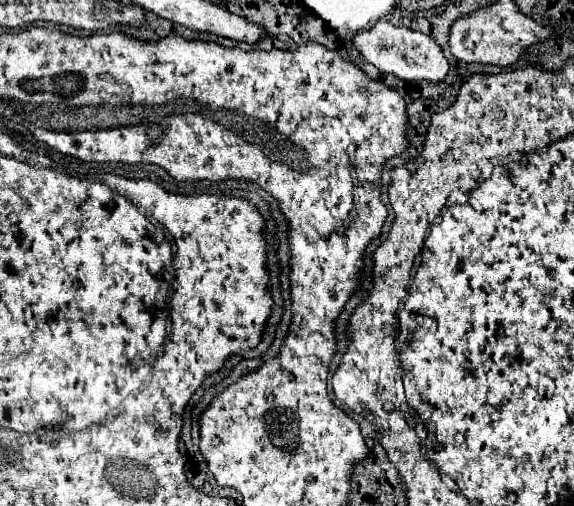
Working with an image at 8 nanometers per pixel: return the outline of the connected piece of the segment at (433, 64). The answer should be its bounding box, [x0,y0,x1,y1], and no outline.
[354,21,448,83]

